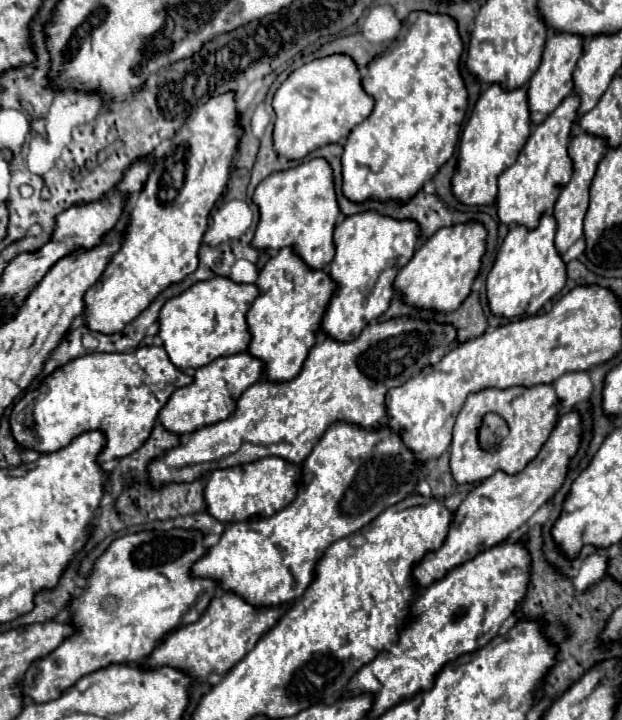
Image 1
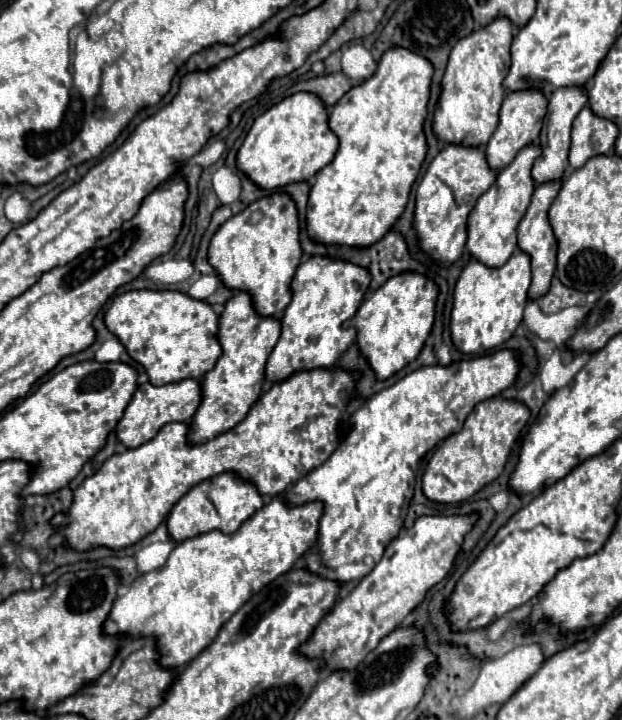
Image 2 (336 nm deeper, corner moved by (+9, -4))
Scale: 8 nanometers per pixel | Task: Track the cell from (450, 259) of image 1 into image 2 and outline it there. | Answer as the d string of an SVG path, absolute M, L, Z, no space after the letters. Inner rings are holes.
M407 272L389 278L379 290L373 290L363 300L353 318L353 326L357 328L359 348L373 366L379 380L393 376L397 370L419 356L433 328L437 296L439 288L431 278L419 272Z

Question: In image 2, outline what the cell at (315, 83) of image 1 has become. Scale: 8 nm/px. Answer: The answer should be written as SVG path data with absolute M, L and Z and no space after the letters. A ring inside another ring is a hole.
M297 92L271 106L255 118L243 146L237 152L237 166L259 186L279 188L291 182L311 180L323 166L331 162L339 148L339 138L329 128L329 114L315 94Z

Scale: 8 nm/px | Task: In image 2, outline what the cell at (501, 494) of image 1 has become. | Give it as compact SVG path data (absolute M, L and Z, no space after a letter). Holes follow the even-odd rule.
M469 512L469 514L463 514L463 516L421 516L415 520L415 524L405 532L405 536L397 536L385 550L383 558L375 564L375 568L345 596L345 600L341 598L333 610L321 620L321 624L315 628L311 640L307 644L303 644L303 654L309 656L309 658L323 658L325 664L323 668L329 668L329 670L337 670L337 668L355 668L377 644L383 636L387 636L393 628L397 628L405 618L407 614L417 608L425 594L435 586L439 584L447 574L449 570L453 568L453 562L463 546L463 540L467 536L467 532L471 532L473 524L477 522L479 514L477 512Z

